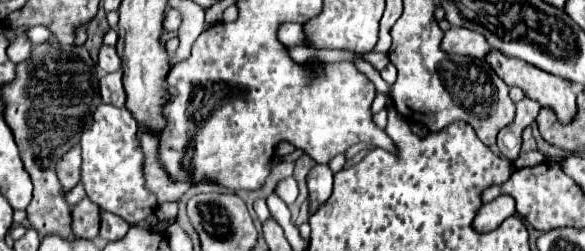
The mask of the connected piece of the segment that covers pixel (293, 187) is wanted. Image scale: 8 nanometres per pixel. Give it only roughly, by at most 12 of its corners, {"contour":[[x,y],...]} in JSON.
{"contour":[[293,176],[279,180],[275,194],[285,202],[297,200],[299,188]]}

